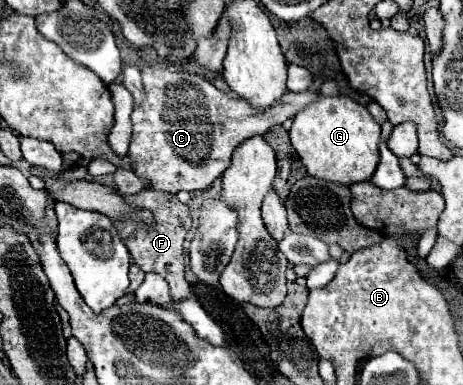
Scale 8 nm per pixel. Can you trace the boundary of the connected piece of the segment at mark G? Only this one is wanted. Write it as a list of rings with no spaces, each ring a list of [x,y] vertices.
[[[319,94],[313,104],[307,104],[301,112],[297,112],[289,134],[293,148],[311,176],[349,186],[353,182],[369,180],[371,172],[377,168],[381,126],[373,120],[365,106],[349,96]]]

